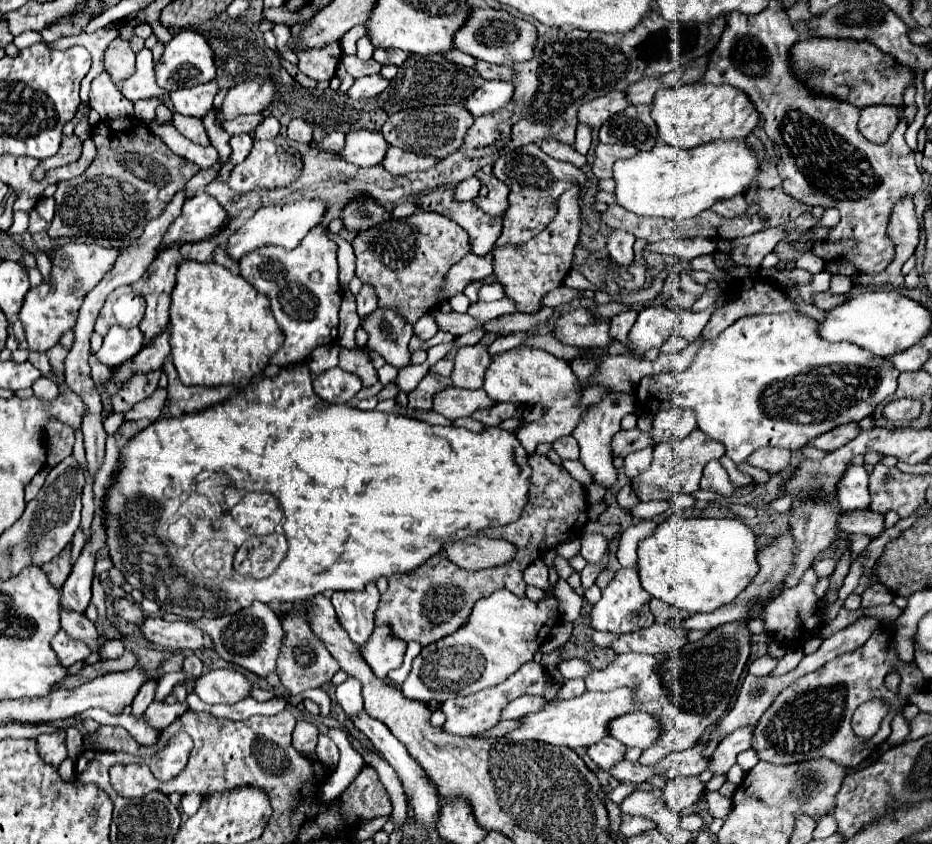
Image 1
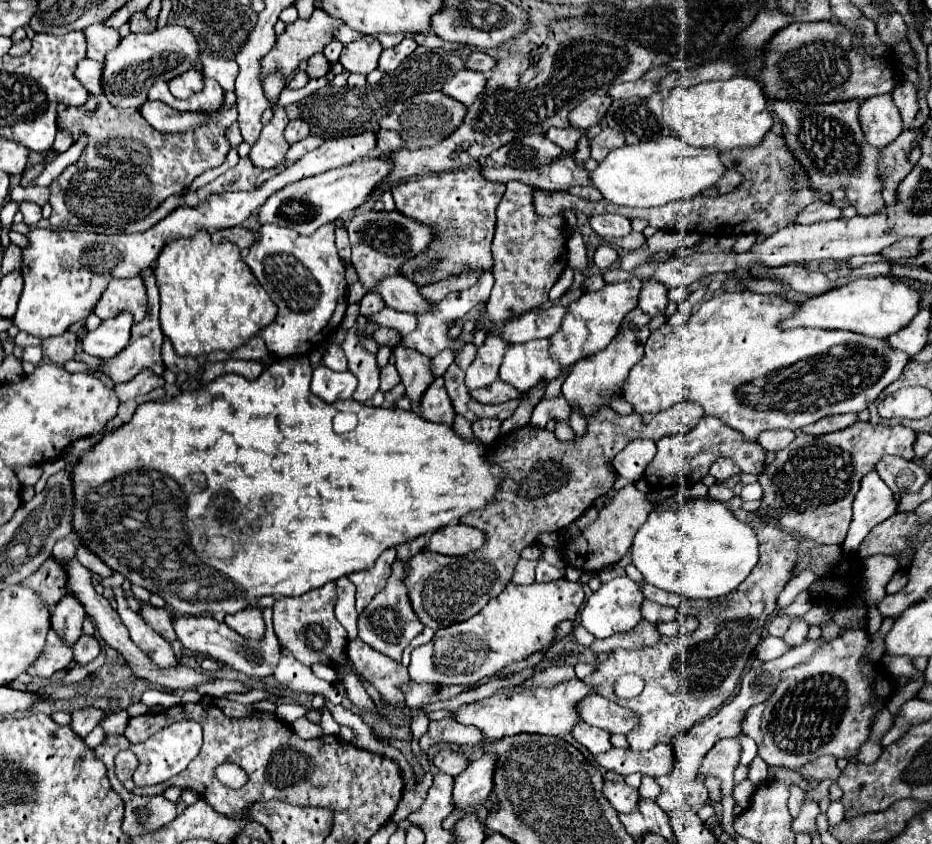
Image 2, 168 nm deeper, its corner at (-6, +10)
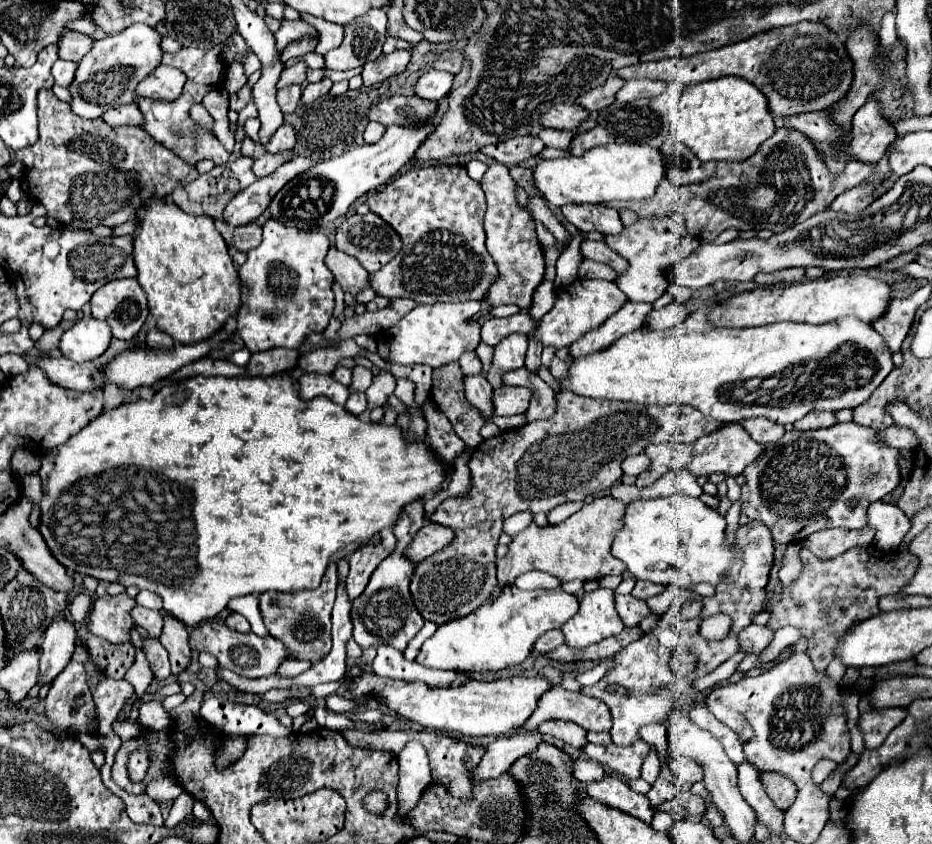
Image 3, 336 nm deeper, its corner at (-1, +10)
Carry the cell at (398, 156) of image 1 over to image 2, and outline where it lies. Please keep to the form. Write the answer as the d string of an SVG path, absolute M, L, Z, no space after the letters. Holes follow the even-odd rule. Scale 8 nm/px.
M378 130L376 138L378 138L376 148L382 150L382 152L398 152L398 150L404 148L404 142L402 142L402 138L400 138L398 132L392 132L392 130Z

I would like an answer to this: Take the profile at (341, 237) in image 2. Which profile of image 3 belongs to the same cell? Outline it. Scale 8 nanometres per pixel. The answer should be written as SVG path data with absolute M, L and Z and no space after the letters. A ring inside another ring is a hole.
M331 246L327 256L325 256L325 264L333 272L335 282L343 288L345 294L357 296L357 292L361 288L367 288L369 272L363 270L359 260L355 260L353 256L349 256L345 252L339 252L335 246Z

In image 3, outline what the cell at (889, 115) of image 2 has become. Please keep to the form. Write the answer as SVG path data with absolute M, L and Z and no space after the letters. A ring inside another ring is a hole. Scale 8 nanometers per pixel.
M869 100L855 112L853 140L849 144L851 156L855 160L865 164L877 164L891 146L891 140L895 138L895 128L881 116L879 104L875 104L875 100Z

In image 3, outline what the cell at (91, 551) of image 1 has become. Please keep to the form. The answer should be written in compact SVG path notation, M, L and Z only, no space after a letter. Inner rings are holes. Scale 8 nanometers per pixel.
M53 620L41 644L39 678L37 678L39 686L53 682L65 670L75 650L75 640L77 640L75 628L69 620Z

